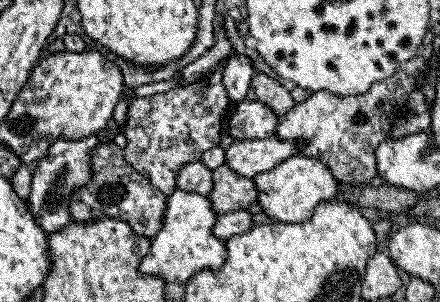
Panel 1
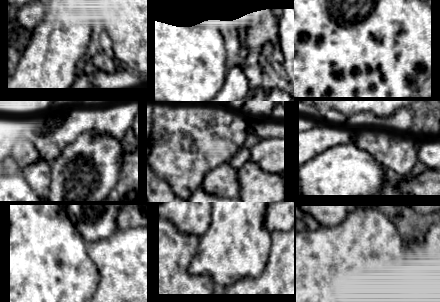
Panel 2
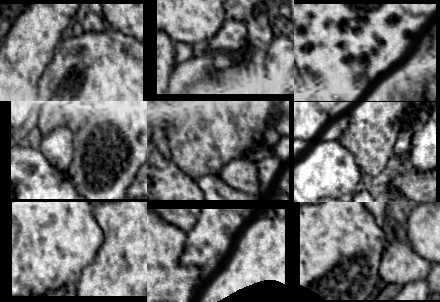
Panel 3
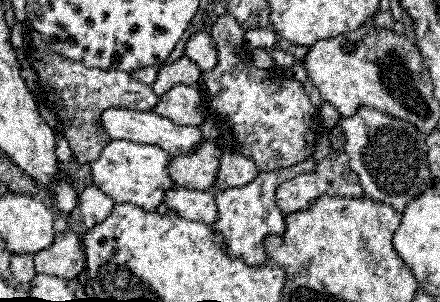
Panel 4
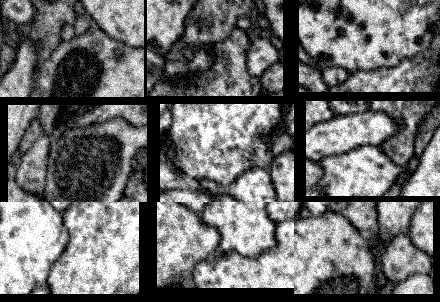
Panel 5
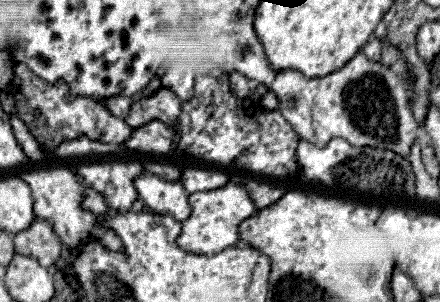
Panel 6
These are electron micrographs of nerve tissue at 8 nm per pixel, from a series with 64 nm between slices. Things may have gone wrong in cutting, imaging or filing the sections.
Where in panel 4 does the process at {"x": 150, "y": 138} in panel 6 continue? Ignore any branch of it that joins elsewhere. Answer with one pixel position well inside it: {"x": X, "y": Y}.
{"x": 183, "y": 104}

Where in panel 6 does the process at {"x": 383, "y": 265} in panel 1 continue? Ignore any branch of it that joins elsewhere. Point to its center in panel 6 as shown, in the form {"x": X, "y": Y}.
{"x": 40, "y": 243}

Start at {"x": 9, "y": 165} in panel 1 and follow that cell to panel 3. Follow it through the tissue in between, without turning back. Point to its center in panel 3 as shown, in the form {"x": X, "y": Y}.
{"x": 51, "y": 119}

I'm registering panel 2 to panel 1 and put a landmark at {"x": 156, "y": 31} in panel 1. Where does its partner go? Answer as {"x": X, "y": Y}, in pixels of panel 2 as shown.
{"x": 188, "y": 80}

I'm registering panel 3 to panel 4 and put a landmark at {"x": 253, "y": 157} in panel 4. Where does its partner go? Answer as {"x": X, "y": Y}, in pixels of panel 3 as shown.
{"x": 232, "y": 162}

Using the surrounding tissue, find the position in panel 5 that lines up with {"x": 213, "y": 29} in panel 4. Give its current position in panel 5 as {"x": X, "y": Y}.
{"x": 246, "y": 37}

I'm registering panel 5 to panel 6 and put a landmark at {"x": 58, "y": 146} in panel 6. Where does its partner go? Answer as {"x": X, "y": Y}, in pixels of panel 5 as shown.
{"x": 407, "y": 115}

